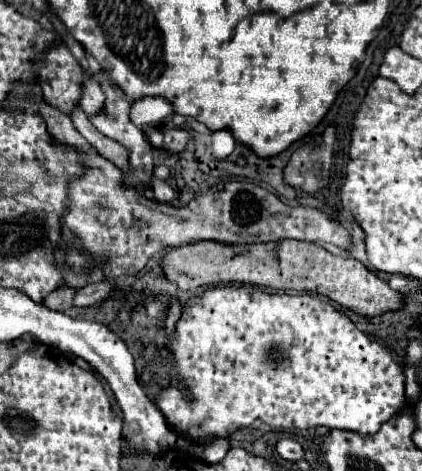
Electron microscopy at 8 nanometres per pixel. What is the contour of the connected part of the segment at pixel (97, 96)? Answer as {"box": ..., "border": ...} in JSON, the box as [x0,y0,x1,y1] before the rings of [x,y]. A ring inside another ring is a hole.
{"box":[82,78,106,118],"border":[[[86,78],[84,88],[82,88],[82,110],[86,112],[86,116],[94,118],[94,114],[104,108],[104,100],[106,96],[100,84],[94,78]]]}

